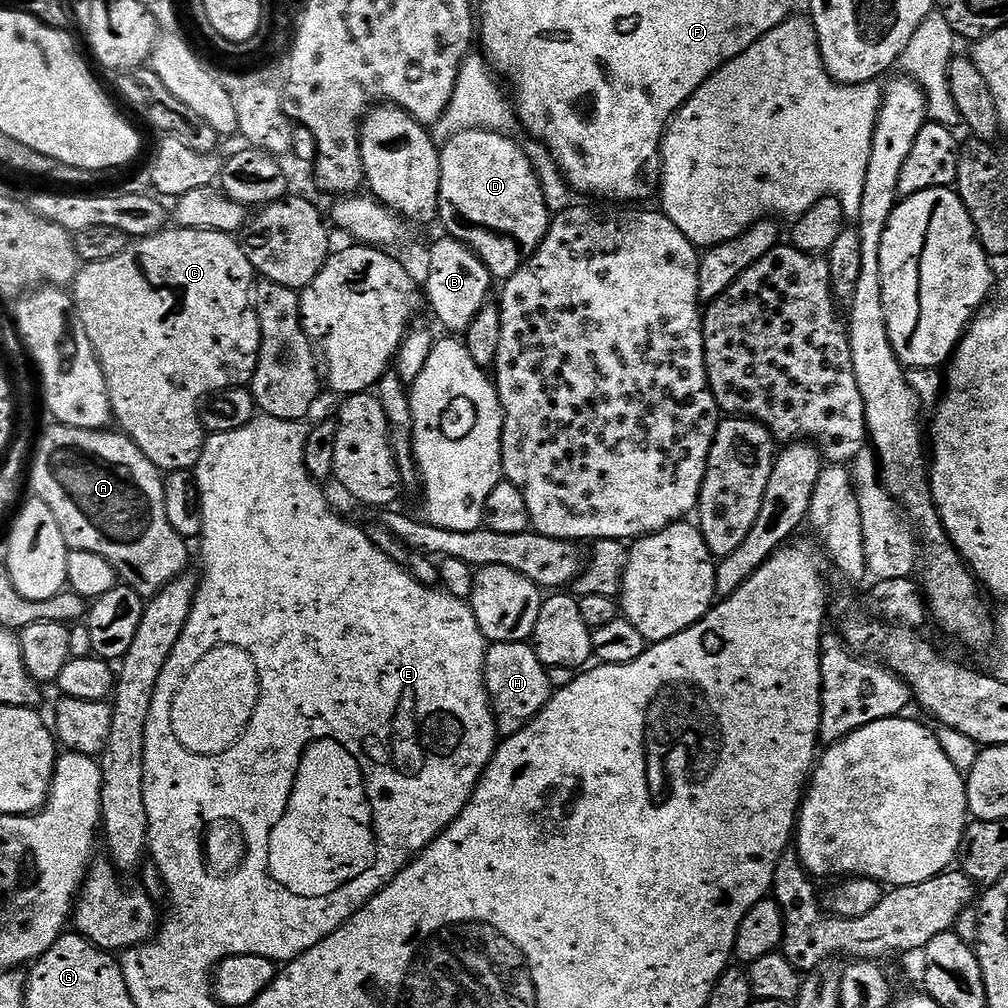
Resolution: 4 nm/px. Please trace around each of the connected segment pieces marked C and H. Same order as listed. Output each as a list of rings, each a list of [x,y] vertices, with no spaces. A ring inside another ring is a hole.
[[[173,227],[134,244],[129,243],[122,251],[110,258],[85,263],[81,267],[84,269],[76,276],[76,292],[74,291],[77,313],[84,323],[88,340],[92,343],[92,348],[96,351],[96,357],[100,359],[101,368],[105,374],[111,415],[115,422],[117,420],[121,424],[119,427],[132,438],[133,442],[168,474],[185,466],[195,465],[199,460],[206,439],[204,424],[199,420],[200,399],[210,395],[211,392],[220,394],[227,389],[247,385],[250,374],[255,371],[256,364],[259,362],[261,341],[259,318],[256,316],[254,307],[254,281],[257,279],[258,272],[248,272],[252,263],[241,255],[240,248],[236,248],[232,240],[227,240],[225,233],[221,236],[212,236],[212,229],[208,228]]]
[[[496,644],[487,649],[484,666],[484,680],[487,684],[488,695],[494,714],[498,717],[497,733],[502,736],[509,736],[519,732],[524,723],[527,723],[537,716],[552,698],[554,684],[548,681],[548,672],[540,661],[540,656],[528,644]]]

